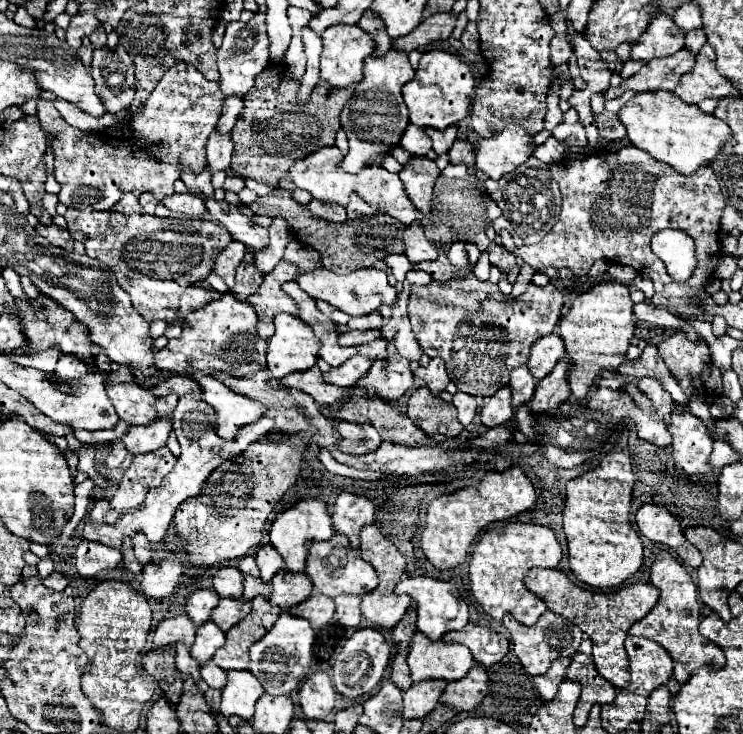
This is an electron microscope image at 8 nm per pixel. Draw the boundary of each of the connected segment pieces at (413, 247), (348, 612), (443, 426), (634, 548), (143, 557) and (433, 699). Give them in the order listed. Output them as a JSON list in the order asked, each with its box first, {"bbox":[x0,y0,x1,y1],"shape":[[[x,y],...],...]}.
[{"bbox":[403,222,437,262],"shape":[[[417,222],[405,228],[403,242],[405,242],[405,254],[411,262],[425,262],[437,258],[437,246],[425,238],[423,228]]]},{"bbox":[335,594,361,628],"shape":[[[341,594],[335,598],[335,620],[341,624],[341,626],[347,626],[347,628],[357,628],[361,624],[361,596],[357,594]]]},{"bbox":[407,386,463,438],"shape":[[[427,386],[417,388],[407,402],[407,416],[423,430],[429,438],[443,436],[455,438],[461,434],[463,426],[457,420],[457,408],[451,402],[433,396]]]},{"bbox":[563,446,643,588],"shape":[[[627,446],[609,452],[601,464],[567,482],[563,532],[569,544],[569,564],[577,580],[595,588],[615,588],[635,576],[643,564],[643,544],[629,522],[635,472]]]},{"bbox":[131,534,153,564],"shape":[[[133,534],[131,536],[131,540],[133,540],[133,550],[135,550],[135,556],[137,556],[137,560],[141,562],[141,564],[149,564],[153,558],[153,550],[151,550],[151,542],[147,540],[147,536],[145,534]]]},{"bbox":[403,680,447,718],"shape":[[[443,680],[413,682],[413,686],[403,692],[403,718],[425,718],[437,706],[445,686],[447,682]]]}]

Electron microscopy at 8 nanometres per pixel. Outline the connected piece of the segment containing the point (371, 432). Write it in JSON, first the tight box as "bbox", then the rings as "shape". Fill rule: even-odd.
{"bbox":[333,420,381,454],"shape":[[[335,420],[333,424],[339,432],[337,448],[345,454],[367,454],[377,450],[381,444],[381,436],[373,424],[351,424],[341,420]]]}

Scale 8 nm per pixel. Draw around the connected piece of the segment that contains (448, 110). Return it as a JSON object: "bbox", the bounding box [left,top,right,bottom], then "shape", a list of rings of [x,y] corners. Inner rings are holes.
{"bbox":[403,50,475,130],"shape":[[[443,50],[425,52],[419,60],[415,78],[403,86],[403,100],[409,108],[409,120],[419,128],[433,126],[437,130],[445,130],[447,126],[459,124],[469,114],[473,94],[475,78],[471,68],[461,62],[455,54]]]}

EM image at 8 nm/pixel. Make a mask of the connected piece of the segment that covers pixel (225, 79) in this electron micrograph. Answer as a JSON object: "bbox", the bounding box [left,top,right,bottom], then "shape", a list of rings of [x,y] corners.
{"bbox":[217,10,269,96],"shape":[[[259,10],[261,16],[251,18],[249,22],[229,22],[221,48],[217,50],[219,66],[219,90],[223,96],[245,96],[255,86],[255,76],[263,72],[269,64],[269,40],[265,32],[265,10]]]}

